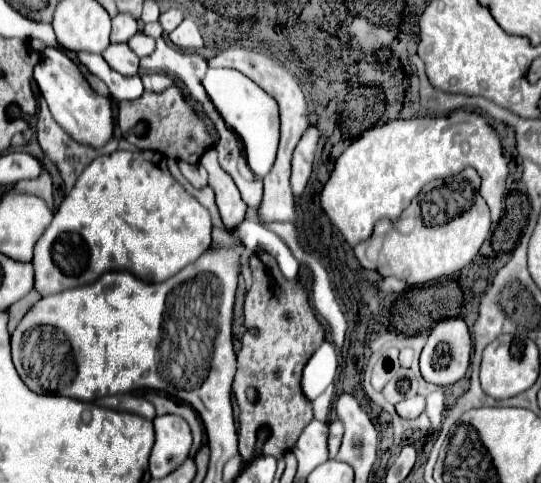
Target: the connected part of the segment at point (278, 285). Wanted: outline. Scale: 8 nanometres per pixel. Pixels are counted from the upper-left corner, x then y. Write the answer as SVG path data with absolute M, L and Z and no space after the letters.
M258 253L251 257L249 266L257 283L261 283L258 280L261 277L266 288L273 289L259 291L257 285L251 287L243 305L247 331L237 353L237 375L233 381L233 393L241 409L237 429L239 453L249 461L255 453L259 433L265 433L261 445L263 455L279 459L293 447L301 429L313 419L311 403L301 393L301 371L313 351L325 341L325 331L307 301L305 287L297 279L285 279L274 257Z

